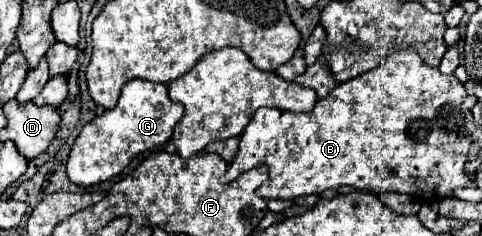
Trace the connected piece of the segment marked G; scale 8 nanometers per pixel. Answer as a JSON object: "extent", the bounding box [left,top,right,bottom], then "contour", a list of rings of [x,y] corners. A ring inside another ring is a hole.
{"extent":[66,79,182,187],"contour":[[[132,79],[122,89],[118,105],[90,121],[78,135],[66,163],[66,173],[70,181],[82,187],[92,187],[120,175],[132,159],[170,141],[174,125],[182,119],[182,115],[182,103],[174,103],[168,99],[166,85]]]}

